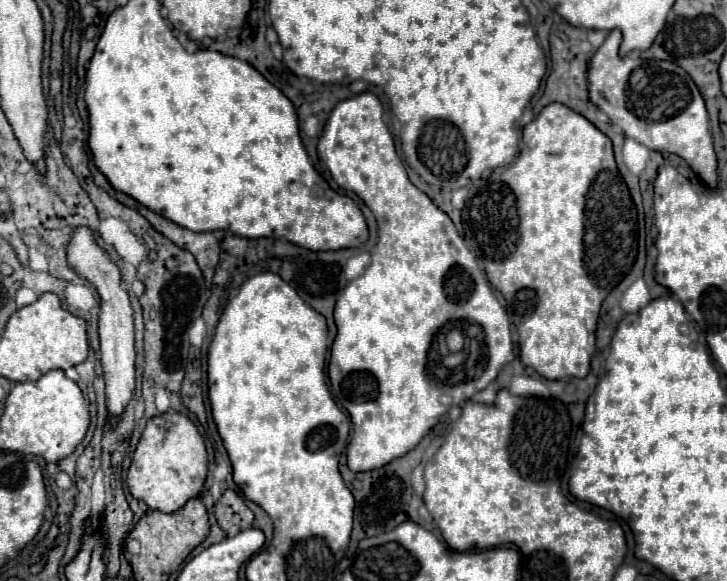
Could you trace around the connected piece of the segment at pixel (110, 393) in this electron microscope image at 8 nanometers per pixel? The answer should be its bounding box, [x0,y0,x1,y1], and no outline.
[66,227,136,427]

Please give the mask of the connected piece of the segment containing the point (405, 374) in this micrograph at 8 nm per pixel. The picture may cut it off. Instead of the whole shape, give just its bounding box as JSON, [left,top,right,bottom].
[318,93,514,471]

